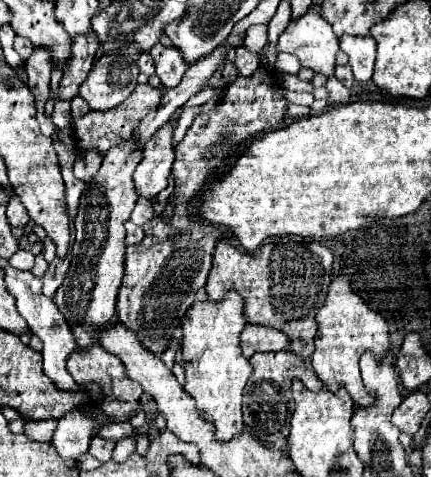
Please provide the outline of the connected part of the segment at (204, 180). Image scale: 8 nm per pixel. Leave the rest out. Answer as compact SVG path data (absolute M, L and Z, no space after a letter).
M261 65L253 75L239 75L229 83L223 89L221 103L217 101L211 111L199 113L183 141L175 147L175 189L167 199L167 207L175 207L173 217L165 221L163 213L153 215L143 225L143 241L127 247L125 277L117 299L117 319L133 329L139 341L155 355L167 349L183 313L197 301L195 295L205 285L211 269L215 241L221 237L221 229L199 213L203 195L237 163L259 133L275 131L283 125L285 111L287 99L283 97L283 87L275 73Z

